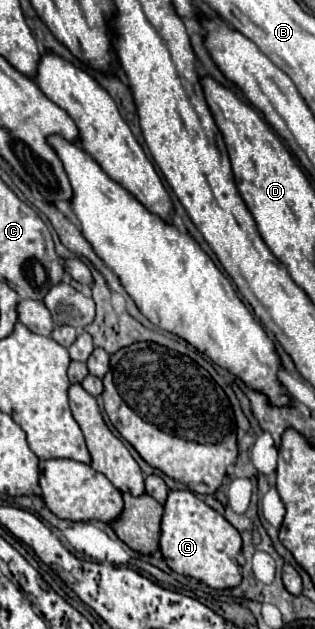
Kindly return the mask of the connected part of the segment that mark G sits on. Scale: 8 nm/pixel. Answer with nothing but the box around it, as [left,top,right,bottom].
[160,490,242,588]

